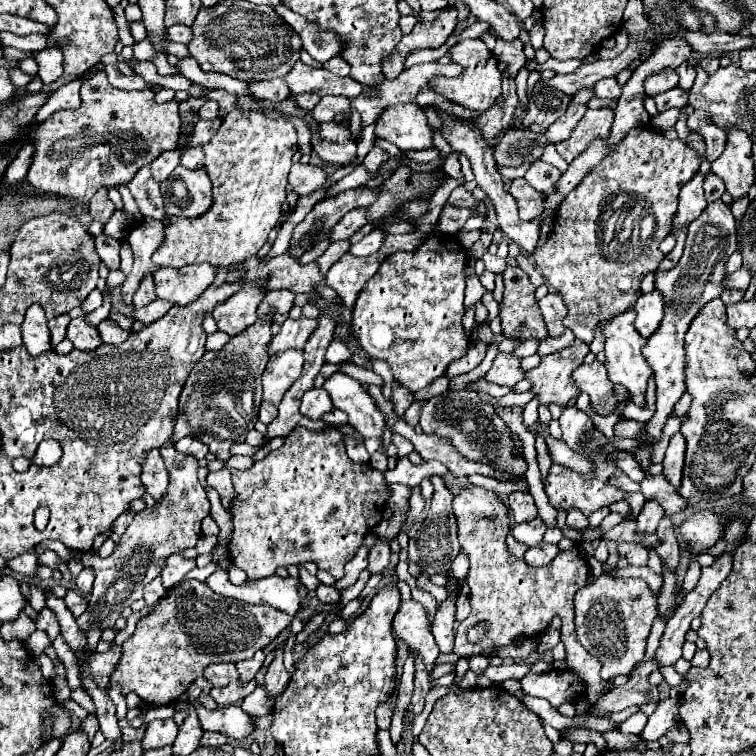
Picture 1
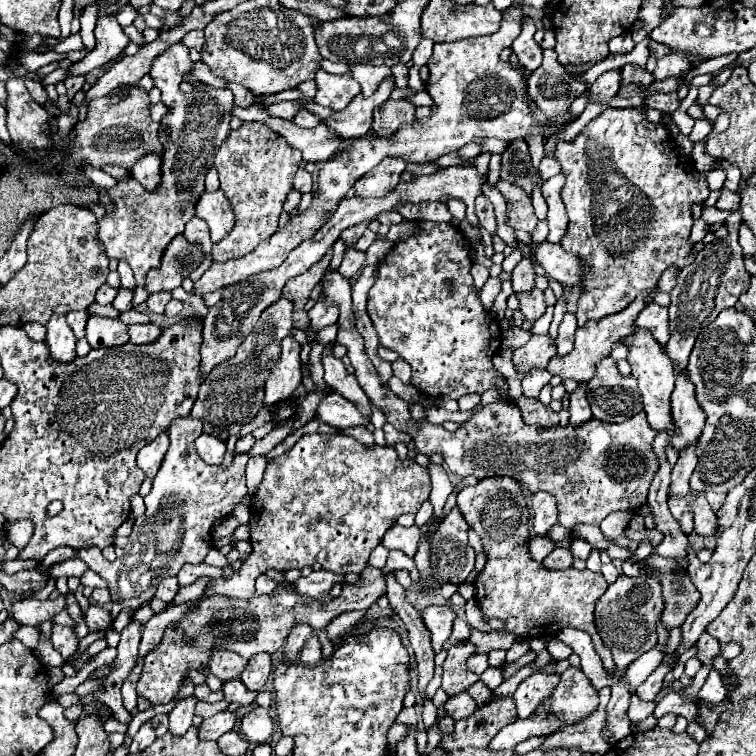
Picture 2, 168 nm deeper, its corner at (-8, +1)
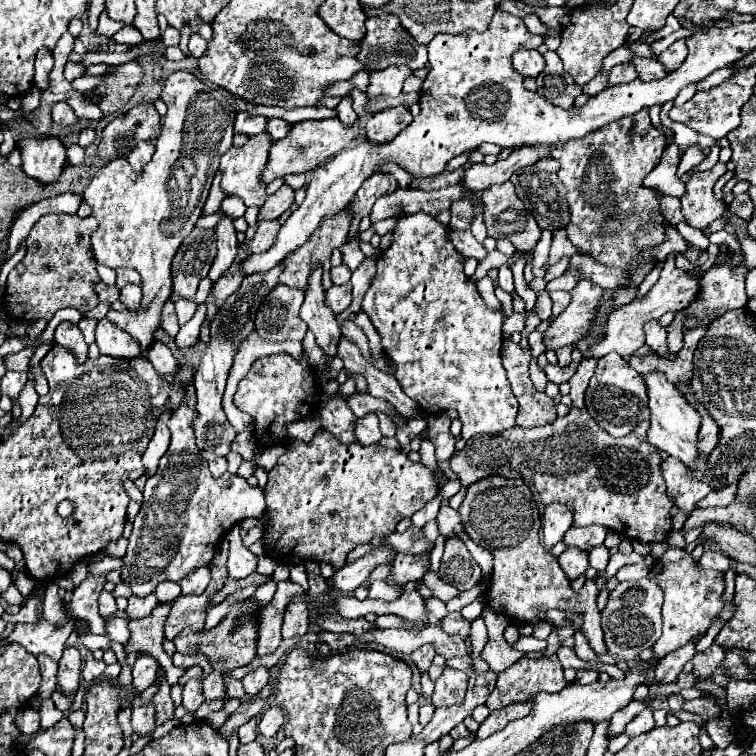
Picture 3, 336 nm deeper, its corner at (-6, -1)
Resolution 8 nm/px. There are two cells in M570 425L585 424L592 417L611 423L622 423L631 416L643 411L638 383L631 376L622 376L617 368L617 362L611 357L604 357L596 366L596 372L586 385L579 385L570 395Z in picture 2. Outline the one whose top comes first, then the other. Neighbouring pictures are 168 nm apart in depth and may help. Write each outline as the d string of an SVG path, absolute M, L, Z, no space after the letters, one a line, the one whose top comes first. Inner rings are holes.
M611 357L598 363L593 378L585 385L585 394L597 420L618 424L643 411L637 381L622 376Z
M579 385L571 392L569 400L570 425L585 424L593 417L590 403L586 398L585 385Z

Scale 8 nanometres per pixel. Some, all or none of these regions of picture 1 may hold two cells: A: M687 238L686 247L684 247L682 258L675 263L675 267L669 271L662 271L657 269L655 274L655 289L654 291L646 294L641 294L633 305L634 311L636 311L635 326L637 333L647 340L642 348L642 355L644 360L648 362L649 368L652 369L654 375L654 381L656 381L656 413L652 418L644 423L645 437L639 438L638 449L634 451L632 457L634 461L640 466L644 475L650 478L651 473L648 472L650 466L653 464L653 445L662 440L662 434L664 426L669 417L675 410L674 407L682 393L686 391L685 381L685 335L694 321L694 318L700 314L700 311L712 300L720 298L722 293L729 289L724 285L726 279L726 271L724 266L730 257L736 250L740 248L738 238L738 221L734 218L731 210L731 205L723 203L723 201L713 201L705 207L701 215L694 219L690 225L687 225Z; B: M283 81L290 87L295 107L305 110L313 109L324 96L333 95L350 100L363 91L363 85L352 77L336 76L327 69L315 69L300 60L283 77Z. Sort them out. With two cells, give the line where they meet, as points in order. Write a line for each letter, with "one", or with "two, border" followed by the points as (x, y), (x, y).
A: two, border (656, 289), (663, 302), (663, 314), (659, 324), (647, 337), (647, 340)
B: two, border (292, 95), (314, 92), (320, 97)

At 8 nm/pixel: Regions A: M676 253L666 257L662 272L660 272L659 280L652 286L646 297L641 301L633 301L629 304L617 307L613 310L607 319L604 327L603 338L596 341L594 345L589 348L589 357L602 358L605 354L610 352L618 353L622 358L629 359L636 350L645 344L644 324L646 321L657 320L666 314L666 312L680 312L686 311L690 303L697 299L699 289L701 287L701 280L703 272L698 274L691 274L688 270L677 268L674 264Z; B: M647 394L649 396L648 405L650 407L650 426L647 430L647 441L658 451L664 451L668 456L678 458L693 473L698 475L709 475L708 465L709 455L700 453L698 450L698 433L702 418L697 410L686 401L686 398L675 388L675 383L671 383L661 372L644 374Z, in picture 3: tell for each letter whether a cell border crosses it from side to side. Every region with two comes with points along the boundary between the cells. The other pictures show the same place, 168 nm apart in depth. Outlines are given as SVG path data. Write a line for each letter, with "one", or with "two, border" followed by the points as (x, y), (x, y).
A: one
B: one

